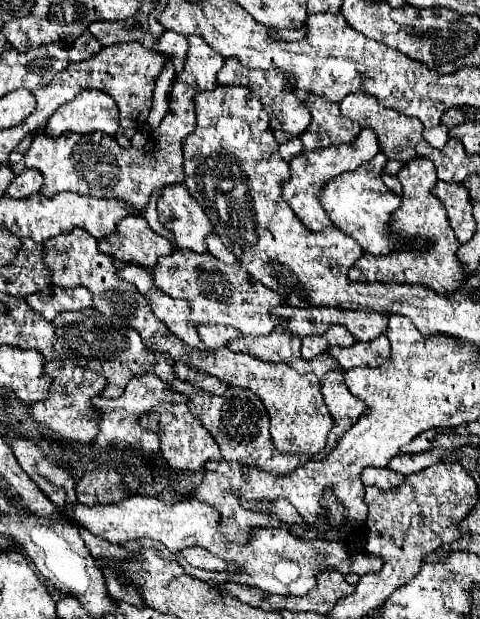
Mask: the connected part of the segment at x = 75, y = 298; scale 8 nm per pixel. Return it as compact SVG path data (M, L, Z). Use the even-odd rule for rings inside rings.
M54 285L46 287L44 291L38 291L30 297L26 297L28 305L44 315L44 319L54 319L56 313L62 311L76 311L76 309L86 309L92 307L92 295L86 287L76 287L76 289L58 289Z

